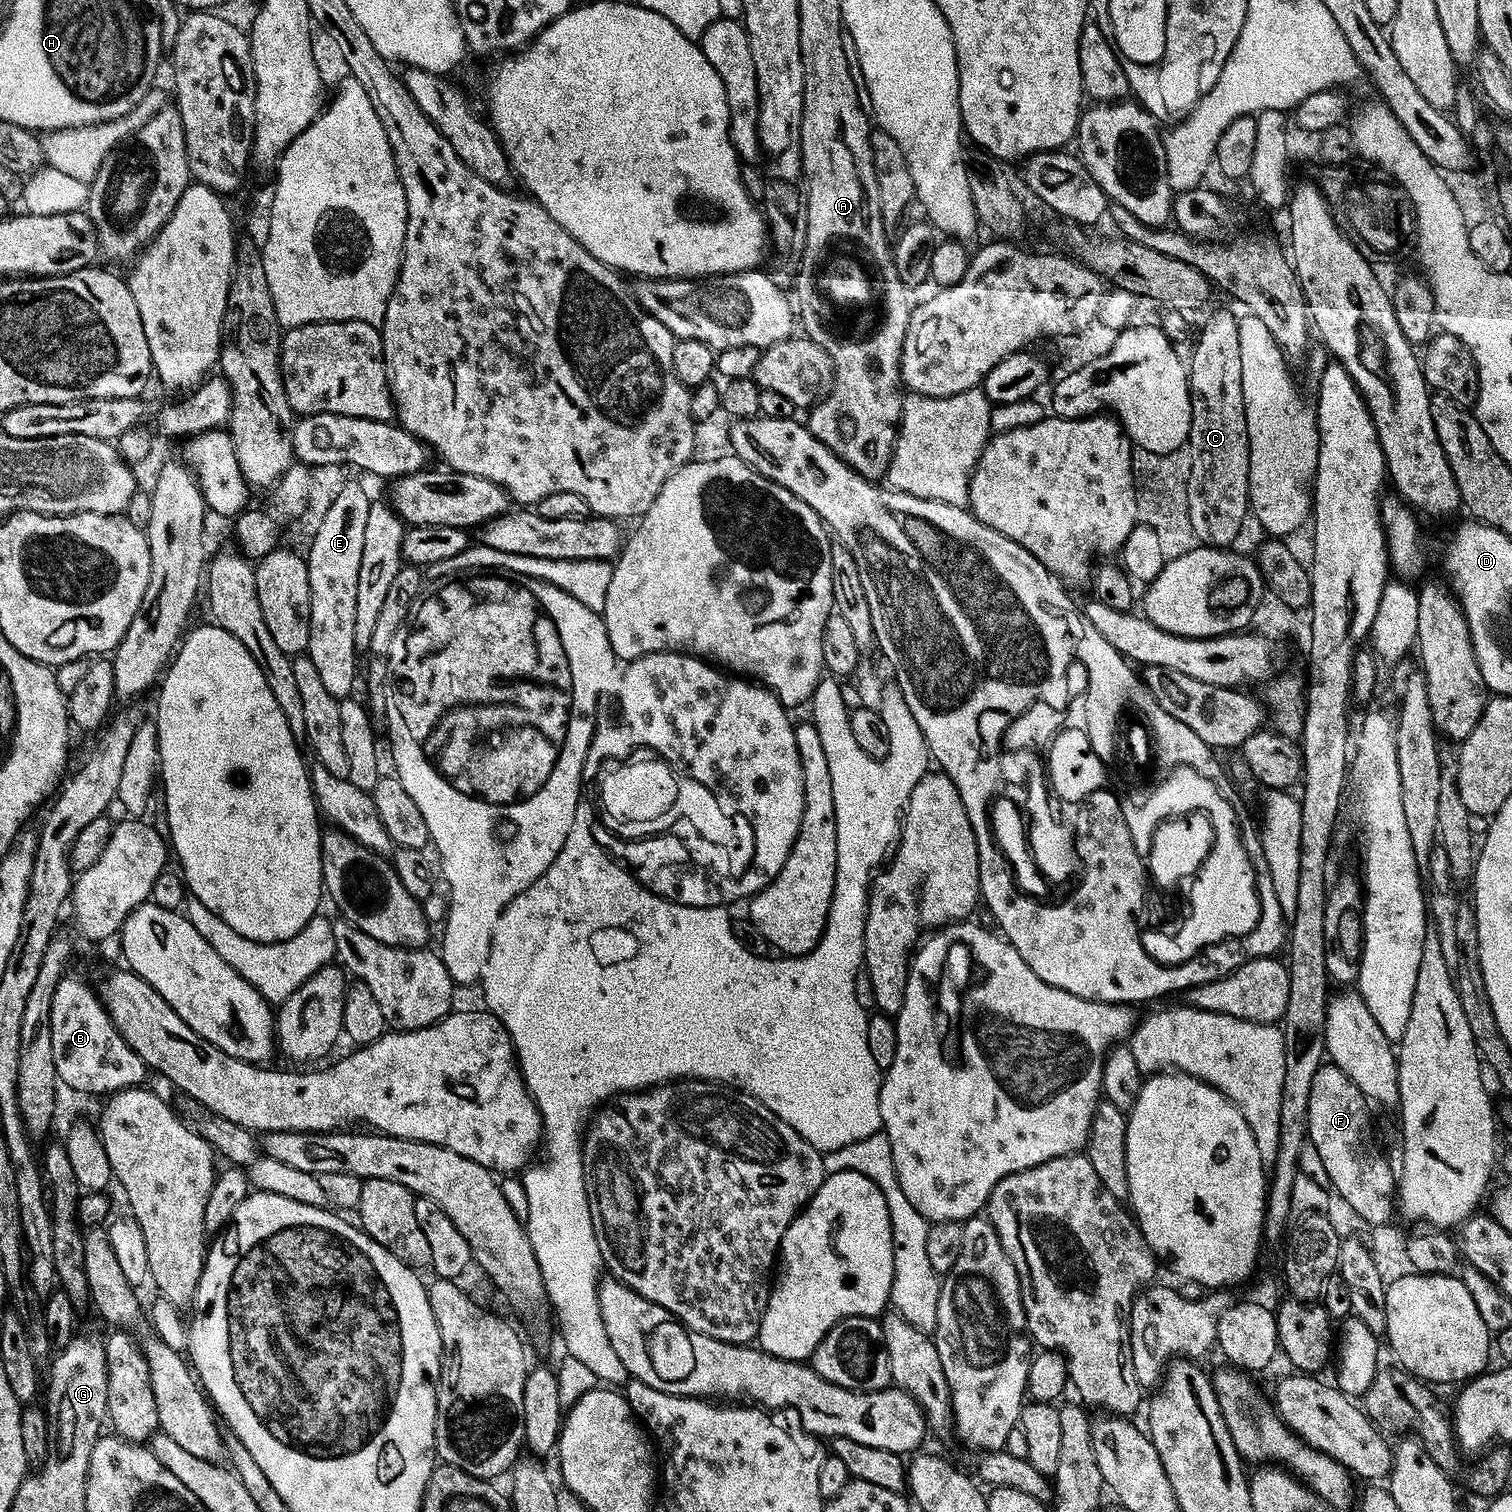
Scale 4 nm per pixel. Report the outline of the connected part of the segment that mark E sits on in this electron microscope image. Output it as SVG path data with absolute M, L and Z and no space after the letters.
M354 478L347 479L342 491L332 500L332 505L326 511L316 534L310 539L308 544L310 550L306 552L307 576L310 578L310 638L307 639L305 653L317 667L322 686L330 691L332 697L339 700L347 699L353 693L351 690L356 682L358 653L354 646L354 619L357 606L358 569L364 563L363 537L366 535L367 515L371 503L371 497L368 497L361 482Z

